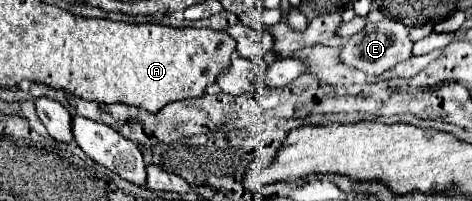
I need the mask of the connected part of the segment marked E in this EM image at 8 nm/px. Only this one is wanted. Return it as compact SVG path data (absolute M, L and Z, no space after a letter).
M383 19L379 23L367 23L363 31L355 33L351 39L347 39L343 43L343 49L341 49L341 63L351 67L351 69L357 69L357 71L363 71L365 75L381 75L385 73L387 69L395 67L399 61L405 61L411 57L411 39L407 37L407 27L399 21L393 21L393 19Z

